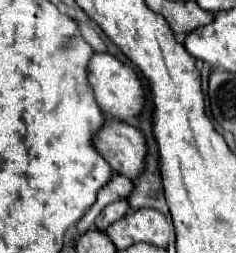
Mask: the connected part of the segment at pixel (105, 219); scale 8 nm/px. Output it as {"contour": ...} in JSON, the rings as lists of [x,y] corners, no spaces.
{"contour":[[[116,200],[116,202],[108,204],[108,206],[98,214],[98,218],[96,218],[96,228],[104,232],[110,224],[114,224],[114,222],[120,220],[122,216],[126,216],[128,208],[130,208],[130,206],[128,206],[128,200]]]}

